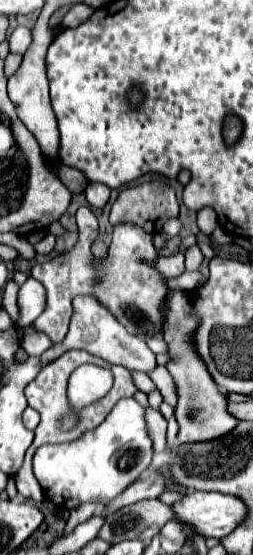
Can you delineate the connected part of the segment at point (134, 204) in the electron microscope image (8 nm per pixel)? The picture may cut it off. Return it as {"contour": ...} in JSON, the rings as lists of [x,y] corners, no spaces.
{"contour":[[[142,182],[124,188],[110,210],[110,224],[138,222],[146,232],[160,232],[166,218],[178,216],[178,200],[166,182]]]}

